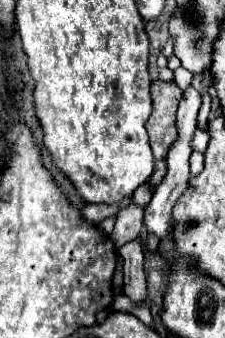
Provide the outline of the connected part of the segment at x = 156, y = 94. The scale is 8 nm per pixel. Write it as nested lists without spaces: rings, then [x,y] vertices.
[[[155,80],[151,86],[151,98],[153,98],[153,114],[147,122],[147,132],[151,138],[151,150],[155,154],[155,160],[163,160],[167,156],[167,148],[177,138],[175,114],[181,100],[181,90],[173,82],[167,84]]]

